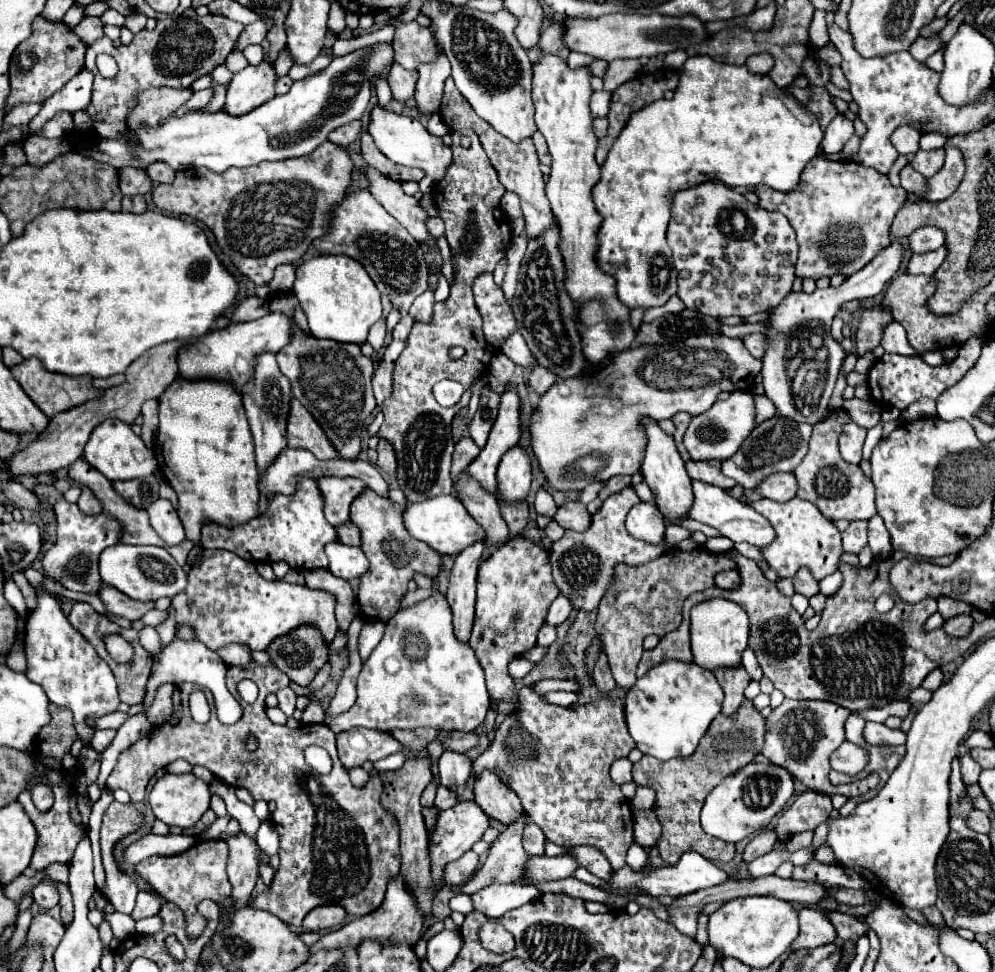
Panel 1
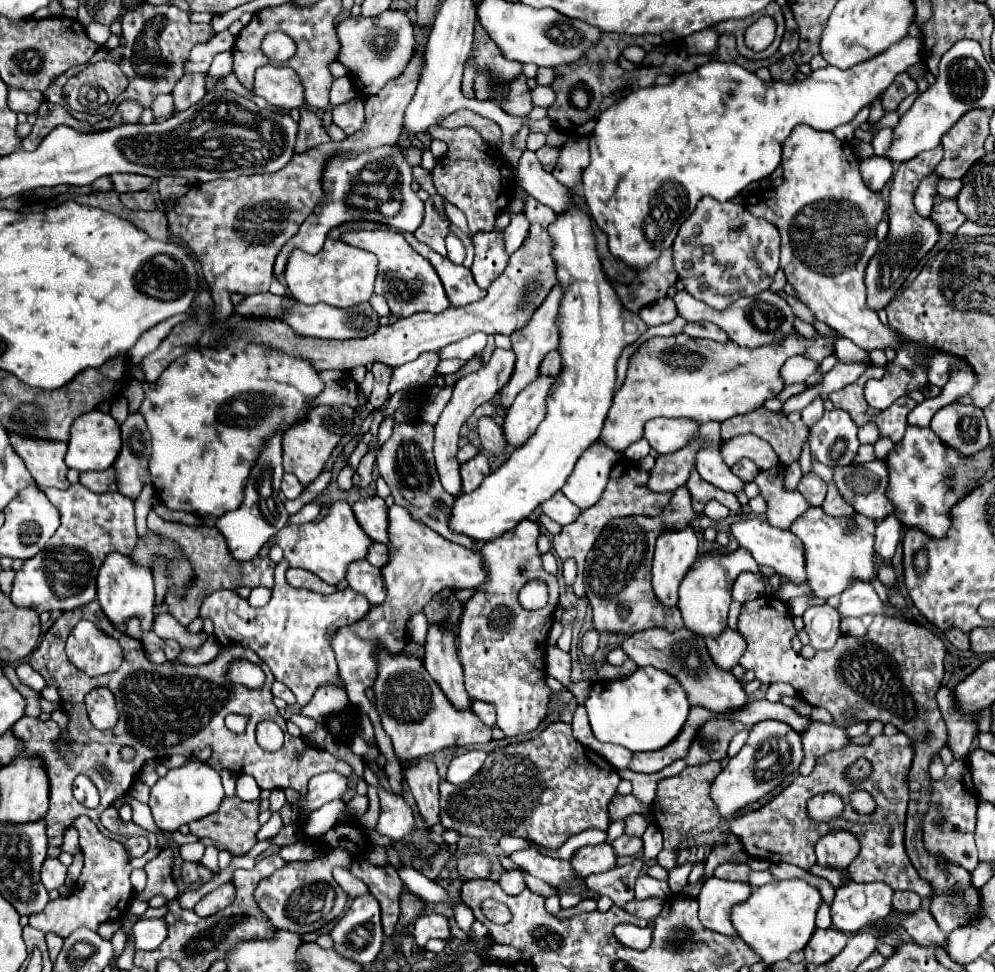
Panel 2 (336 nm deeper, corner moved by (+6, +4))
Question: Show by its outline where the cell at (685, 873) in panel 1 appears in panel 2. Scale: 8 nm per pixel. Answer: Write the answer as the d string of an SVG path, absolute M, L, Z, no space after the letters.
M710 876L698 894L700 904L700 922L726 936L736 936L736 930L730 922L730 908L750 896L752 888L746 882L732 882Z

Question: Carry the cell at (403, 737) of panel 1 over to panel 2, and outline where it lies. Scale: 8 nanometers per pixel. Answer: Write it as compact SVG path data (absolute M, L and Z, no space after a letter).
M432 760L408 762L404 766L404 778L416 800L420 816L426 820L426 828L438 822L438 770Z

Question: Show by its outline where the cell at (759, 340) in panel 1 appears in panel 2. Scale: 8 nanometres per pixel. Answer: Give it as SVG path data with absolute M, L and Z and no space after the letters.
M688 322L684 328L684 334L692 338L710 338L716 342L728 342L728 334L722 332L722 328L716 328L712 322Z

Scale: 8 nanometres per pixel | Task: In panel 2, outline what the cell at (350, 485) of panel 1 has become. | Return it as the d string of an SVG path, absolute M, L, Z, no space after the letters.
M368 496L352 504L354 516L360 524L360 528L374 540L374 542L384 542L388 544L388 506L384 498L380 496Z

